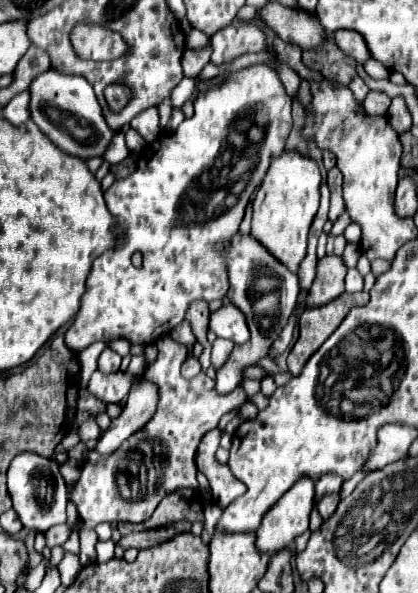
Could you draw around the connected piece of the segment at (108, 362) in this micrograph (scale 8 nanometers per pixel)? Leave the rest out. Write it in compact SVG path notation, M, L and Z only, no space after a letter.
M103 350L101 356L99 356L99 372L103 374L109 374L109 372L115 372L119 370L119 364L121 364L121 356L115 354L113 350Z

